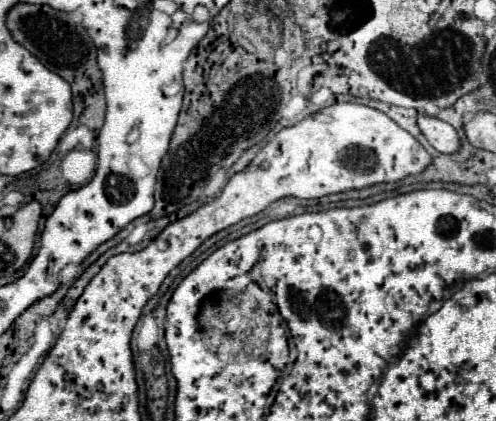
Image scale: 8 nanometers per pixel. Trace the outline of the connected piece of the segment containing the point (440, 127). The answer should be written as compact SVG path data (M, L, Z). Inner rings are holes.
M420 116L418 118L418 126L422 130L422 134L428 138L428 142L444 154L456 154L462 146L458 132L454 130L454 126L450 126L444 120L432 118L432 116Z

